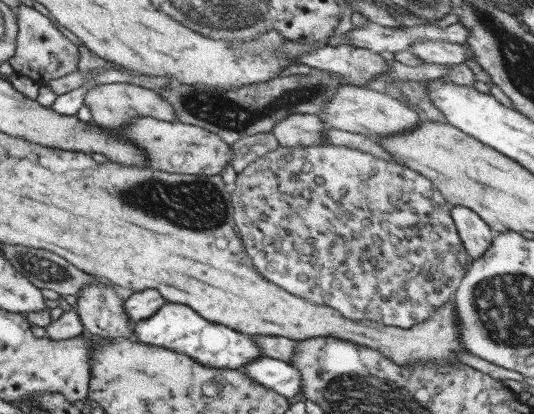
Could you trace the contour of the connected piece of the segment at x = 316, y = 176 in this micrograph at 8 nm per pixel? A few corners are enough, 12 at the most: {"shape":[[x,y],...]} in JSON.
{"shape":[[278,146],[236,173],[269,283],[406,329],[471,264],[425,176]]}

